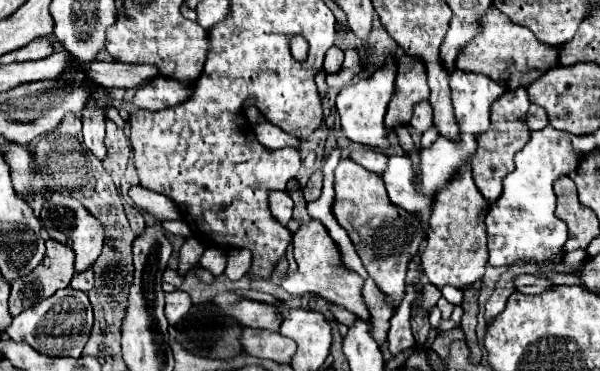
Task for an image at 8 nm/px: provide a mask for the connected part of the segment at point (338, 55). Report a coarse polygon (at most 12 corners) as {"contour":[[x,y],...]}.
{"contour":[[332,47],[324,59],[326,73],[338,73],[344,51]]}

